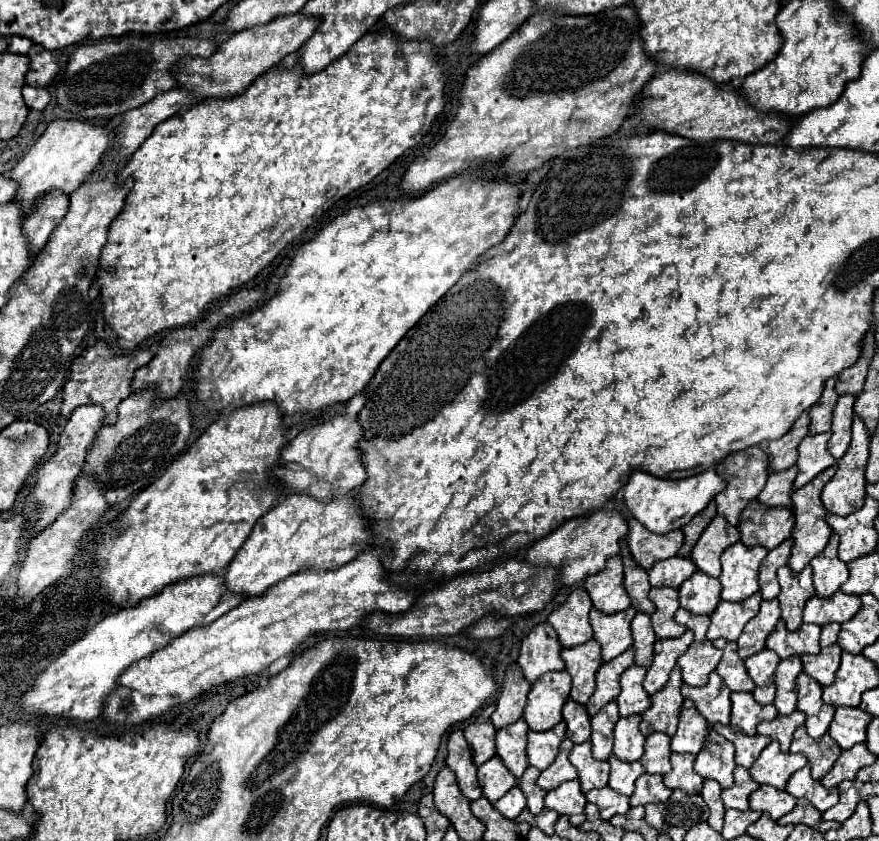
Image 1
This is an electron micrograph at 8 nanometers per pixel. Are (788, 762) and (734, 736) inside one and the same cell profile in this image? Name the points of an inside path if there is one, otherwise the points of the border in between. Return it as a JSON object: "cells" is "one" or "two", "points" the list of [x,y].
{"cells":"two","points":[[749,770],[754,761],[760,756],[760,753],[771,743],[771,740]]}

